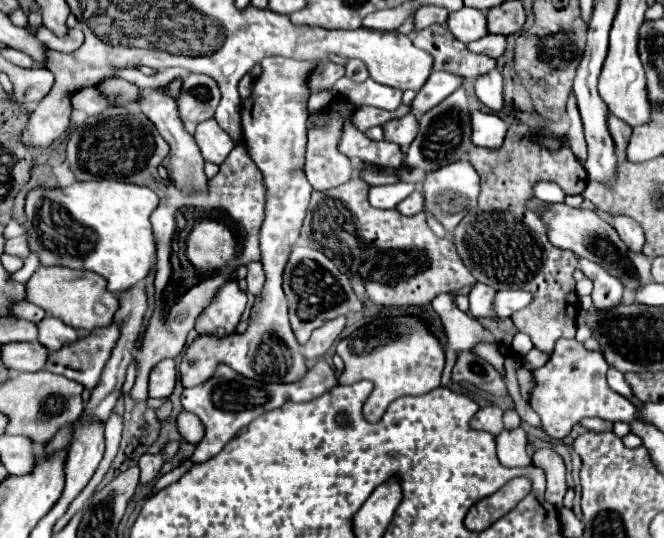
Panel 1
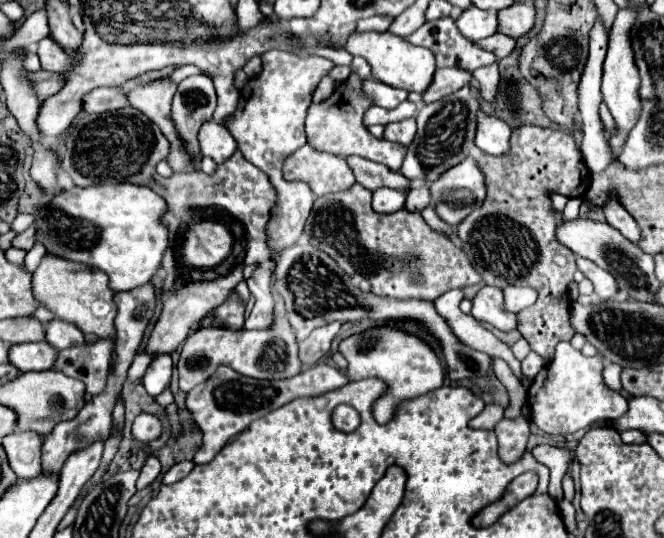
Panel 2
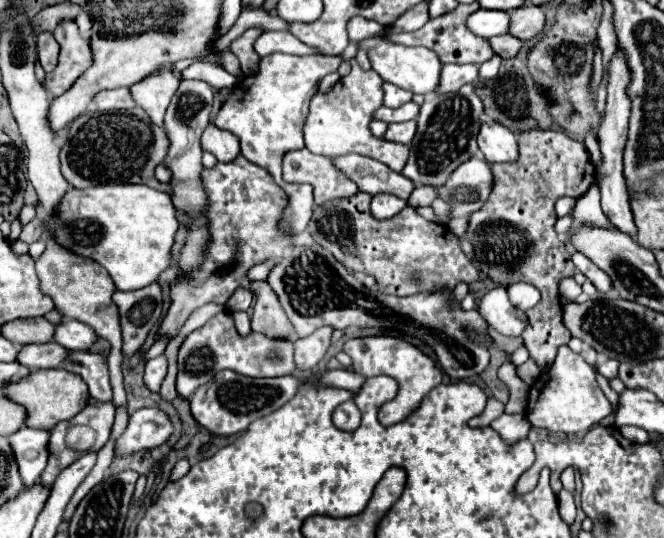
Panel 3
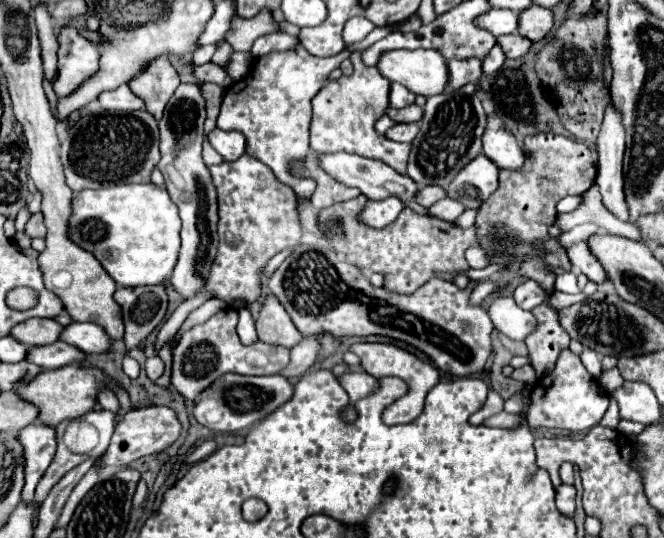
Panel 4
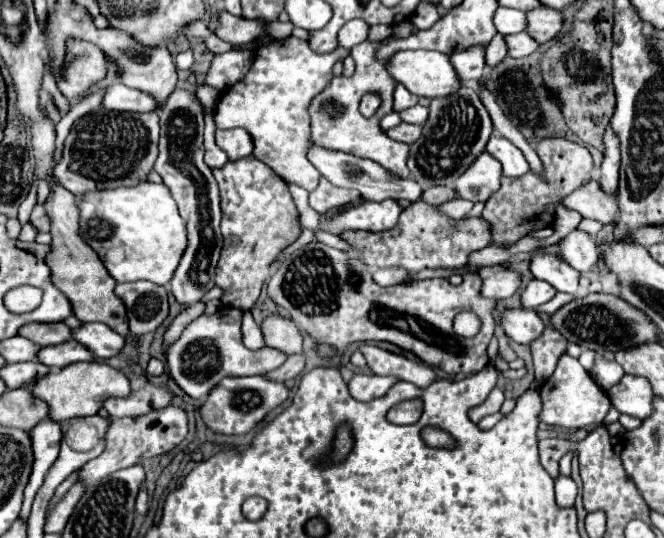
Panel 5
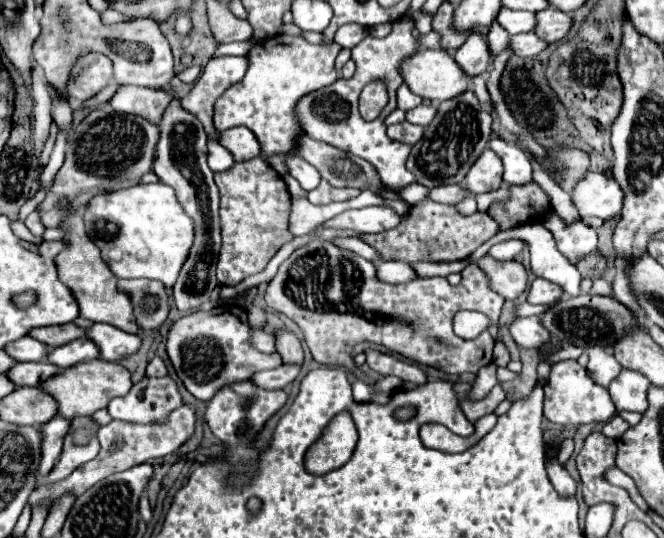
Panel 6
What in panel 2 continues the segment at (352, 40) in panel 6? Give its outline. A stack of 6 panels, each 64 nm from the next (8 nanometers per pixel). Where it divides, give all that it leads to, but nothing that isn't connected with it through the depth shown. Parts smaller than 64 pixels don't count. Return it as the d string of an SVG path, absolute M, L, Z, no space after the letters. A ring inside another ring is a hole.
M374 16L374 18L364 18L358 20L358 32L370 30L370 32L386 32L390 28L390 24L394 22L392 16Z

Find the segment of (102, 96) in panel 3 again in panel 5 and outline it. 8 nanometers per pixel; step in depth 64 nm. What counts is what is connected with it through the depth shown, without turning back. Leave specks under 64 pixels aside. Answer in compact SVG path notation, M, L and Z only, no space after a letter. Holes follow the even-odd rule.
M114 84L104 92L102 106L108 110L120 110L120 112L152 112L156 110L156 102L152 96L138 92L134 88L128 88L124 84Z

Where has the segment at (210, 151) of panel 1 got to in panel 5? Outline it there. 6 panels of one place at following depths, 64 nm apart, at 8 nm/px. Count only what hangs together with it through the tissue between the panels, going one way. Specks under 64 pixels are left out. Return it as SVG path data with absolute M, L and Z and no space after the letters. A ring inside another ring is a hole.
M216 130L216 144L228 154L228 160L240 160L252 154L252 138L246 130Z

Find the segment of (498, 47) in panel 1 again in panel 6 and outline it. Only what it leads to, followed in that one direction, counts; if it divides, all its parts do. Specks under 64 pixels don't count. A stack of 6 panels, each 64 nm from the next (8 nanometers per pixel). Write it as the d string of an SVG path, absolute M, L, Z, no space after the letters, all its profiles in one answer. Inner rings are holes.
M528 32L528 34L510 36L510 48L512 54L526 58L526 56L536 56L540 50L544 50L546 42L542 42L534 32Z

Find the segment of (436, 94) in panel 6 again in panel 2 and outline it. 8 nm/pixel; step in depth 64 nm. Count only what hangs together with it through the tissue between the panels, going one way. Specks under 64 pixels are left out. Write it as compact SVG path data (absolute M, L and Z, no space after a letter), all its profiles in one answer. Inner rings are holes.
M352 32L348 36L346 44L342 46L346 52L352 56L362 56L372 68L372 78L378 82L384 82L392 88L402 88L402 90L412 90L412 92L424 92L428 84L432 82L434 76L434 56L428 48L420 48L414 44L408 44L408 40L394 36L390 32Z

